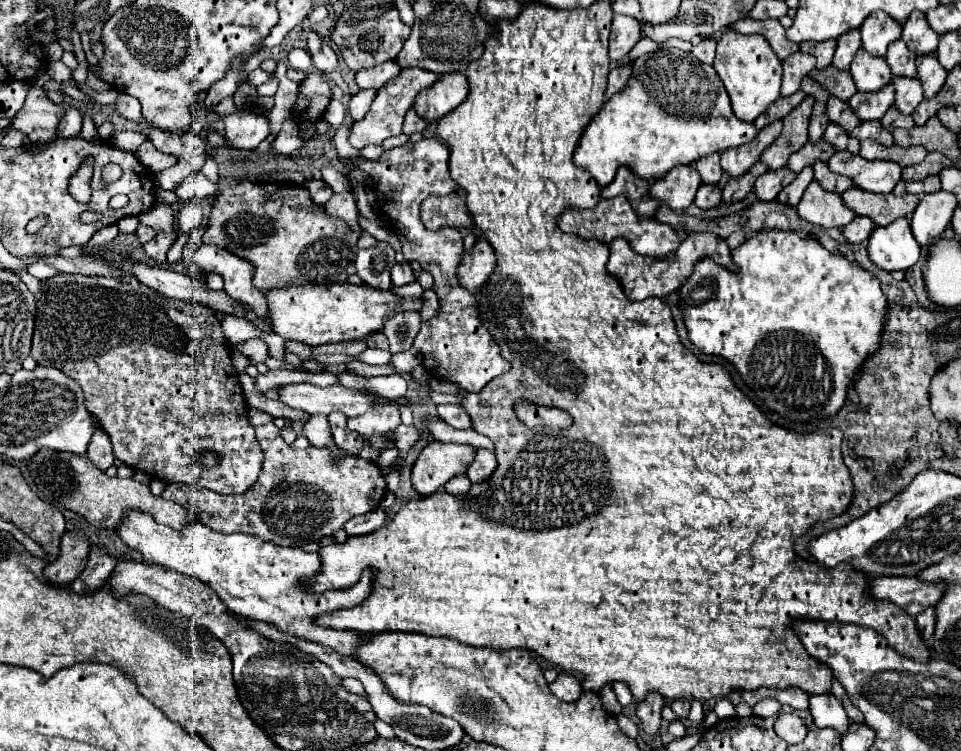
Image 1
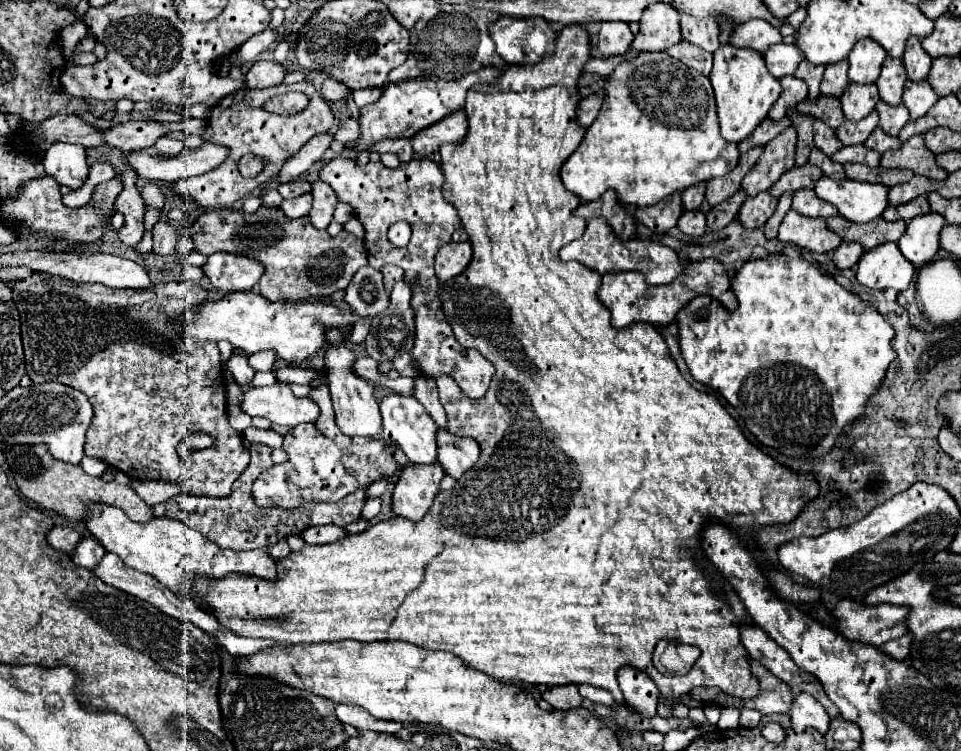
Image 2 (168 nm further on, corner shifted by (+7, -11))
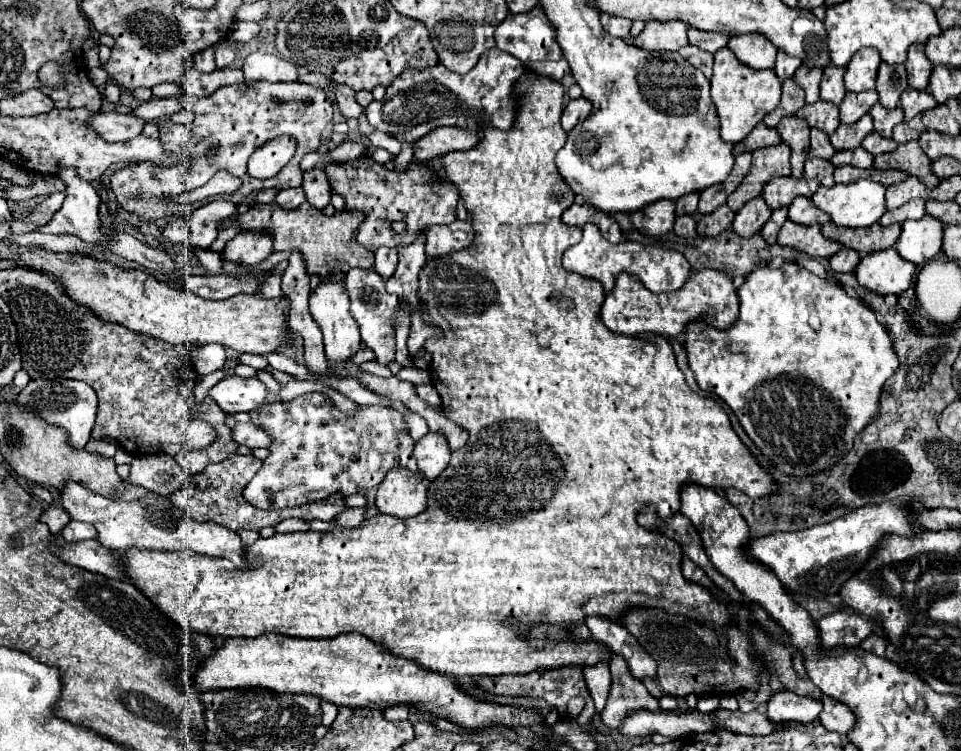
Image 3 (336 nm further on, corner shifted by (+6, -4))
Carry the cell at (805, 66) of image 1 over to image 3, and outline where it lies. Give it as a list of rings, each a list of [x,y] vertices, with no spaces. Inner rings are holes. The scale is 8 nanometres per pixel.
[[[788,79],[782,85],[782,101],[780,101],[778,109],[768,113],[768,117],[764,117],[764,123],[774,129],[782,117],[794,117],[802,105],[804,105],[804,91],[800,87],[796,87],[794,79]]]

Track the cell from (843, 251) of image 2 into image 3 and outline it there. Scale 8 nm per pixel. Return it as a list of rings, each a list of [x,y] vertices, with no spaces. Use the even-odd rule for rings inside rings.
[[[840,249],[836,255],[830,257],[830,267],[836,273],[848,273],[854,271],[856,265],[860,263],[860,255],[854,249]]]

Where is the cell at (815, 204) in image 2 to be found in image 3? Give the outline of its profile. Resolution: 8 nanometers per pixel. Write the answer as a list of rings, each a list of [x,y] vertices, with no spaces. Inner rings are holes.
[[[796,197],[796,201],[792,201],[792,205],[788,207],[788,219],[798,223],[798,225],[822,225],[826,223],[830,217],[816,209],[816,205],[812,203],[812,199],[806,197]]]

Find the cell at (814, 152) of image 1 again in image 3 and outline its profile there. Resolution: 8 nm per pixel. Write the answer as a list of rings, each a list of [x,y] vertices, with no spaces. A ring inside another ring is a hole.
[[[774,177],[766,187],[764,187],[764,201],[766,205],[776,211],[780,207],[788,207],[798,195],[812,197],[816,193],[818,181],[808,181],[808,179],[794,179],[794,177]]]

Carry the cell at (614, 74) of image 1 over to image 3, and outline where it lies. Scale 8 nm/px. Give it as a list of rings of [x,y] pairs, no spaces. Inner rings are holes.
[[[572,99],[564,111],[562,111],[562,129],[564,131],[570,131],[578,121],[584,121],[584,117],[588,117],[592,111],[592,105],[590,101],[586,99]]]

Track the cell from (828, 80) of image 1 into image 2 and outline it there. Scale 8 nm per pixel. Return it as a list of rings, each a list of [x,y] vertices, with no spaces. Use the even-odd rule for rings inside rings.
[[[819,96],[819,100],[809,100],[807,98],[807,100],[799,102],[795,108],[803,114],[811,114],[811,116],[823,120],[831,128],[837,128],[845,122],[845,116],[841,112],[841,104],[833,96]]]

